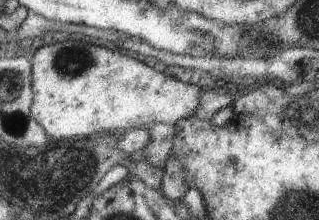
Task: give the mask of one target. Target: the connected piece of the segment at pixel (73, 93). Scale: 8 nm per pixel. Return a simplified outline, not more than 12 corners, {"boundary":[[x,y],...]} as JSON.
{"boundary":[[61,42],[32,59],[55,140],[195,117],[201,88]]}

